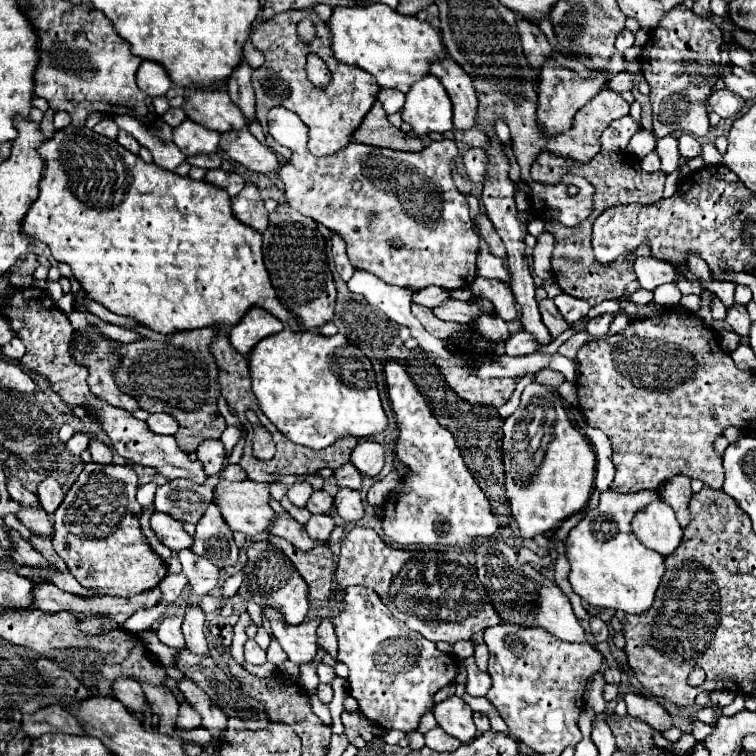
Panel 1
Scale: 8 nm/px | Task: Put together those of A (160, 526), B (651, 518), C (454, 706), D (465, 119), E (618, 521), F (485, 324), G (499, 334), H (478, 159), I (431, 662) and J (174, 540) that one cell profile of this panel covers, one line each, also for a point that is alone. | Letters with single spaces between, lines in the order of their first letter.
A J
B
C
D
E
F G
H
I

